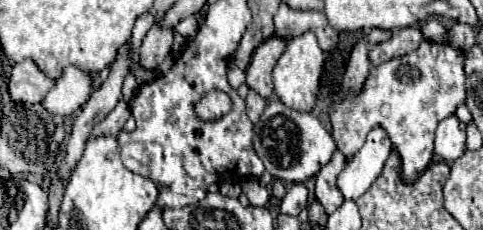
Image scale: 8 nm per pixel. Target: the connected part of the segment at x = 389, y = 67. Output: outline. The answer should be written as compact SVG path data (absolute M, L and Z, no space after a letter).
M428 40L402 58L370 66L364 86L358 92L342 92L342 98L328 108L338 150L346 158L352 158L362 148L368 132L380 126L388 132L388 138L404 160L402 178L414 180L432 162L432 142L438 122L452 116L456 106L466 100L462 66L464 56L460 50Z

